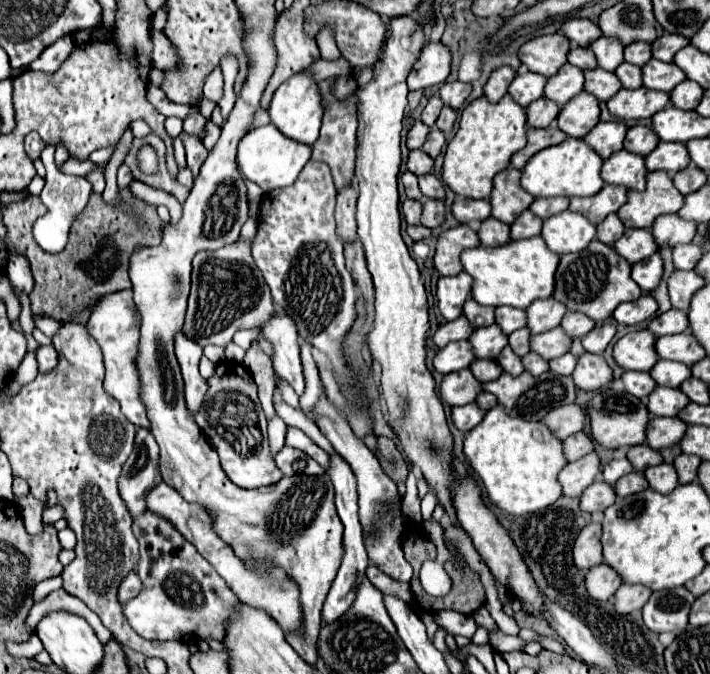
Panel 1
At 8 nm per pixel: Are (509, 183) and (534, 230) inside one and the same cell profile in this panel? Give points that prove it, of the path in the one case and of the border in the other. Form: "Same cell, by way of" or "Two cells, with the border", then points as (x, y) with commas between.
Two cells, with the border (511, 225), (516, 221), (516, 218), (518, 218), (518, 216), (522, 214), (522, 212), (524, 212), (524, 210), (530, 209)

